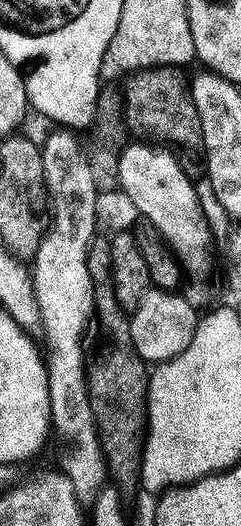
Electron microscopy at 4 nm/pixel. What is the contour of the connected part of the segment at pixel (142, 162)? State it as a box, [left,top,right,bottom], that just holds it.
[119,143,214,272]

